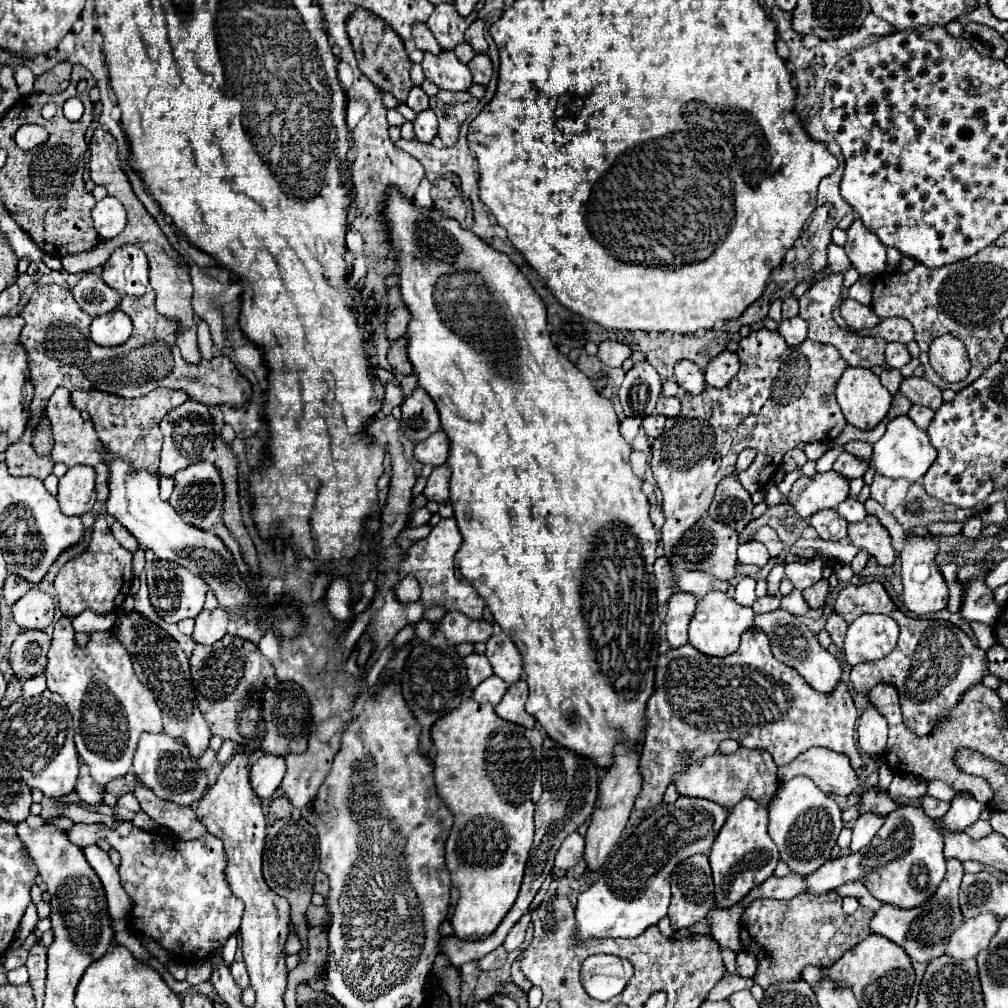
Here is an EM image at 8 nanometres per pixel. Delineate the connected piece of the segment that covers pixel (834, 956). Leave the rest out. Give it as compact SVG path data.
M826 892L820 896L812 896L812 894L800 894L794 896L790 900L772 900L772 898L764 898L764 900L754 900L742 914L740 918L740 944L742 950L756 956L758 960L758 968L754 974L754 984L760 984L764 990L772 984L778 982L786 982L786 980L802 980L802 970L806 966L830 966L836 960L840 960L840 956L844 952L848 952L850 948L854 948L858 942L862 942L868 934L870 934L870 920L872 920L874 912L860 906L852 916L842 912L842 896L838 892Z

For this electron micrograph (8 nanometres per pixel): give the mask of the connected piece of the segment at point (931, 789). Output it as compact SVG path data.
M928 782L926 794L932 798L938 798L938 800L952 800L956 792L952 792L952 788L948 788L948 784L944 784L944 782Z

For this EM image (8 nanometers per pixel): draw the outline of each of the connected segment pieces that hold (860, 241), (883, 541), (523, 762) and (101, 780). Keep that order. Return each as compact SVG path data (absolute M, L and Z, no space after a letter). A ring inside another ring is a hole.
M854 220L848 228L844 250L862 276L880 274L886 268L886 246L862 224L862 220Z
M866 516L862 522L848 524L848 538L854 546L868 550L868 554L872 554L882 566L892 564L896 558L896 550L890 544L890 534L876 516Z
M474 698L462 700L456 710L436 720L430 734L436 748L436 792L454 814L454 826L446 842L446 868L452 884L460 892L452 916L452 928L460 940L480 940L498 928L520 892L534 836L534 806L542 796L540 760L544 736L538 728L528 730L502 720L492 704L478 704Z
M56 622L52 646L48 650L48 666L44 670L48 680L48 688L60 694L74 718L74 742L80 758L88 764L92 778L98 784L106 784L112 778L124 776L132 768L132 752L136 748L136 740L140 732L162 732L162 716L152 692L138 680L132 670L132 660L124 646L118 644L112 632L94 632L90 642L84 648L74 644L74 628L70 622Z

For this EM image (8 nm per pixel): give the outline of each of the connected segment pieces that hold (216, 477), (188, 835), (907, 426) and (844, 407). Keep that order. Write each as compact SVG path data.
M200 460L196 464L190 464L188 468L182 468L174 474L174 490L170 496L170 506L180 514L180 518L192 526L210 530L220 518L224 510L224 482L220 478L220 470L208 462Z
M136 780L132 794L138 798L140 808L160 826L170 828L180 840L196 840L204 836L208 830L198 820L196 810L192 806L182 806L170 800L158 798L148 786Z
M896 416L888 422L888 428L884 436L874 444L874 456L872 456L872 466L876 468L878 474L886 478L902 478L908 482L920 482L922 476L928 472L932 462L936 460L936 448L932 446L926 430L918 428L908 416Z
M848 366L836 382L834 396L846 422L860 430L874 428L882 422L892 404L890 392L868 368Z

